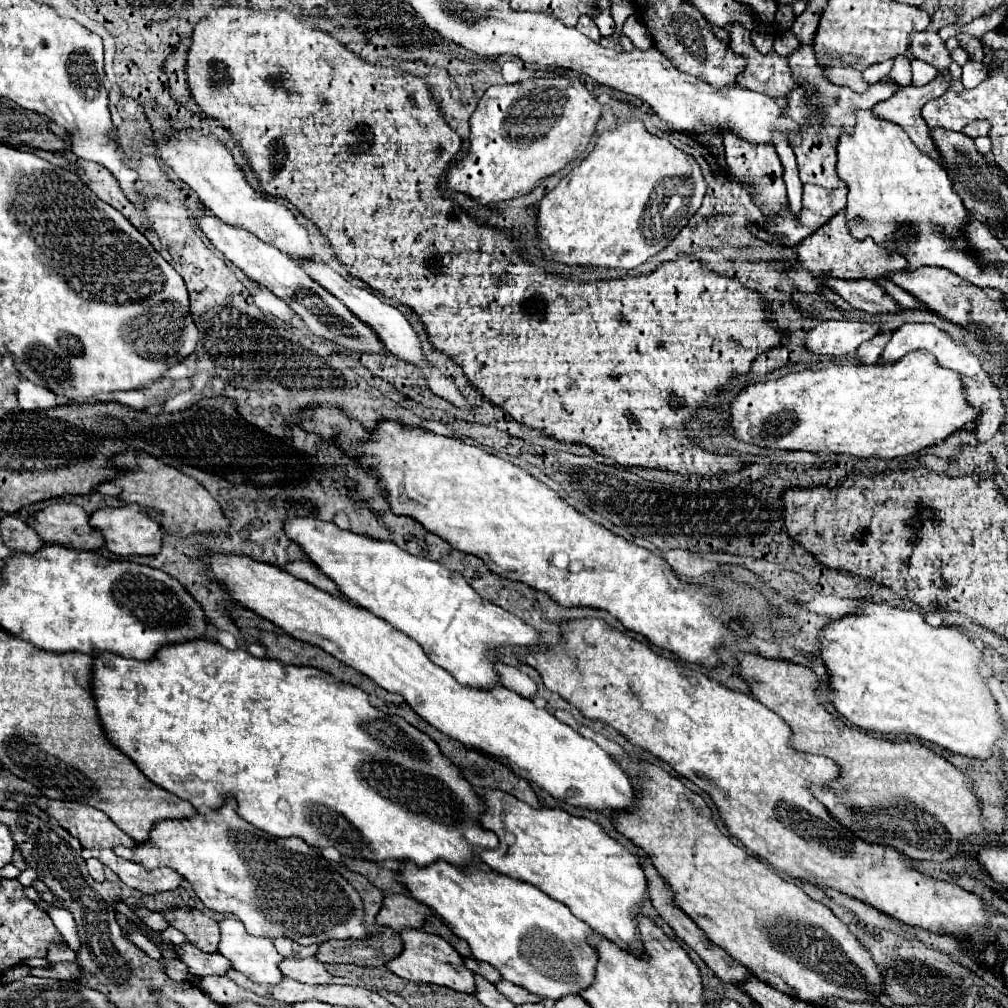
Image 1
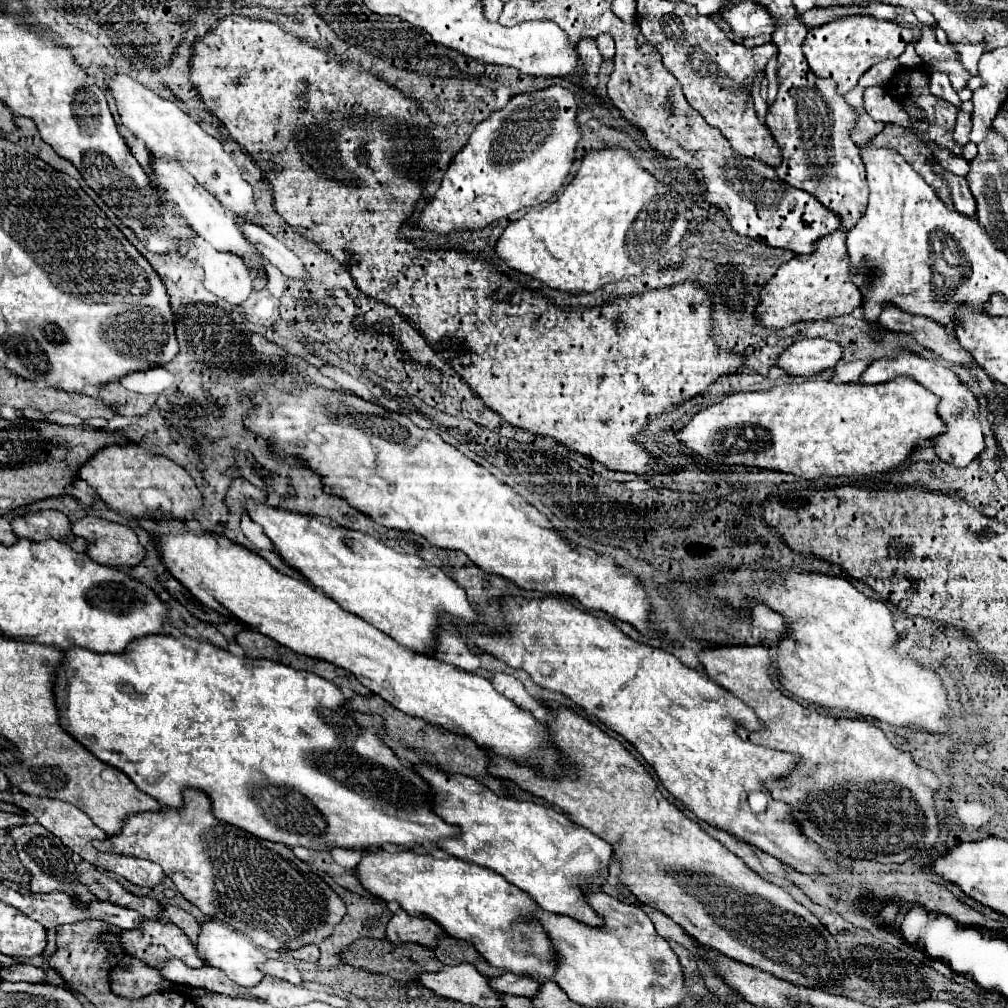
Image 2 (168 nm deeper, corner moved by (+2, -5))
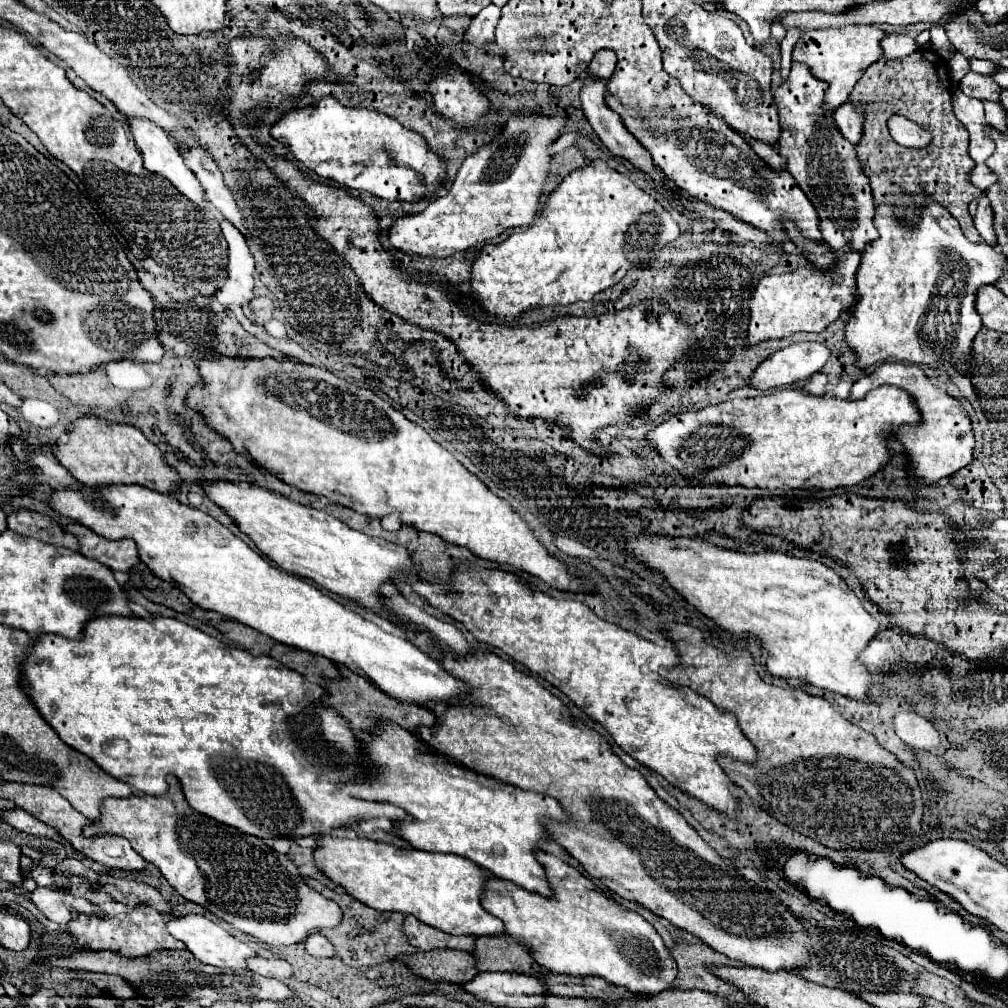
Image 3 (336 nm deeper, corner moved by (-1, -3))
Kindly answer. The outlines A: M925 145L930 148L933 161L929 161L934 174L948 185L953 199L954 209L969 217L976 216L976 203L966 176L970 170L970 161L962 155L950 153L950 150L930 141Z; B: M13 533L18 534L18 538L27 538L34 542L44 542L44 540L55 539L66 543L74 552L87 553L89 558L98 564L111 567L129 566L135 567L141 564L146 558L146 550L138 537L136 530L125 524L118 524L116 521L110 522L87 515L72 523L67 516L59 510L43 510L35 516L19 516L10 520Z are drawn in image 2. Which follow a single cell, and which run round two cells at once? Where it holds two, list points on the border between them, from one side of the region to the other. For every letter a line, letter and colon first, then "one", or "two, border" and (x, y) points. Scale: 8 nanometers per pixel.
A: two, border (934, 159), (945, 170), (965, 176)
B: two, border (72, 523), (72, 532), (81, 536), (86, 541), (86, 552)

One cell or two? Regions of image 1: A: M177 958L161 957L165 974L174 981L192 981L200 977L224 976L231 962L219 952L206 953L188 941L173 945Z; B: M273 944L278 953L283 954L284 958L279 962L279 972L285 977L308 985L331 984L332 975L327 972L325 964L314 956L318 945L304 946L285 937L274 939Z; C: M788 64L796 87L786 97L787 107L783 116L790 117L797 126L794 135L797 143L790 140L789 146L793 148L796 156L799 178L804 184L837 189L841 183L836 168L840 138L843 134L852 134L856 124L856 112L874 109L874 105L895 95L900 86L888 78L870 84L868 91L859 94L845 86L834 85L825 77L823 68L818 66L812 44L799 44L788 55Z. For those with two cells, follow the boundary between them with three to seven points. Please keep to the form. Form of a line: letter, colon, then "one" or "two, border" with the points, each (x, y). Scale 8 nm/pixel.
A: two, border (177, 958), (186, 969), (197, 978)
B: two, border (313, 956), (298, 958), (284, 958)
C: one

